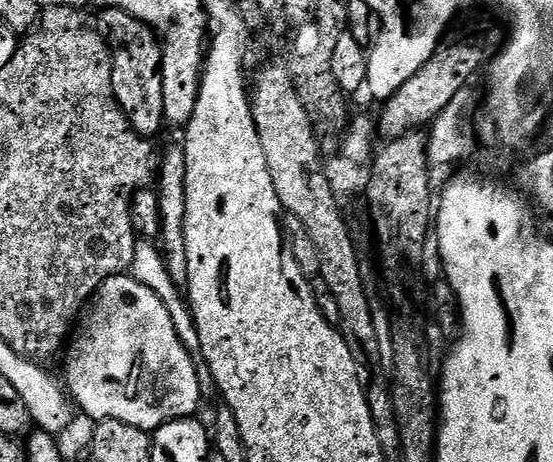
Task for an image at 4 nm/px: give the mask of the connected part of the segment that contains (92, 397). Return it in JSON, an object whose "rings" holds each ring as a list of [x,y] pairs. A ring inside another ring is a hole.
{"rings":[[[133,275],[109,277],[82,310],[65,346],[64,385],[69,396],[76,402],[77,408],[82,408],[94,423],[119,421],[153,431],[169,421],[194,417],[202,401],[202,381],[178,333],[181,333],[179,326],[174,324],[168,307],[164,307],[162,300],[148,287],[144,287],[144,283],[140,283]]]}

